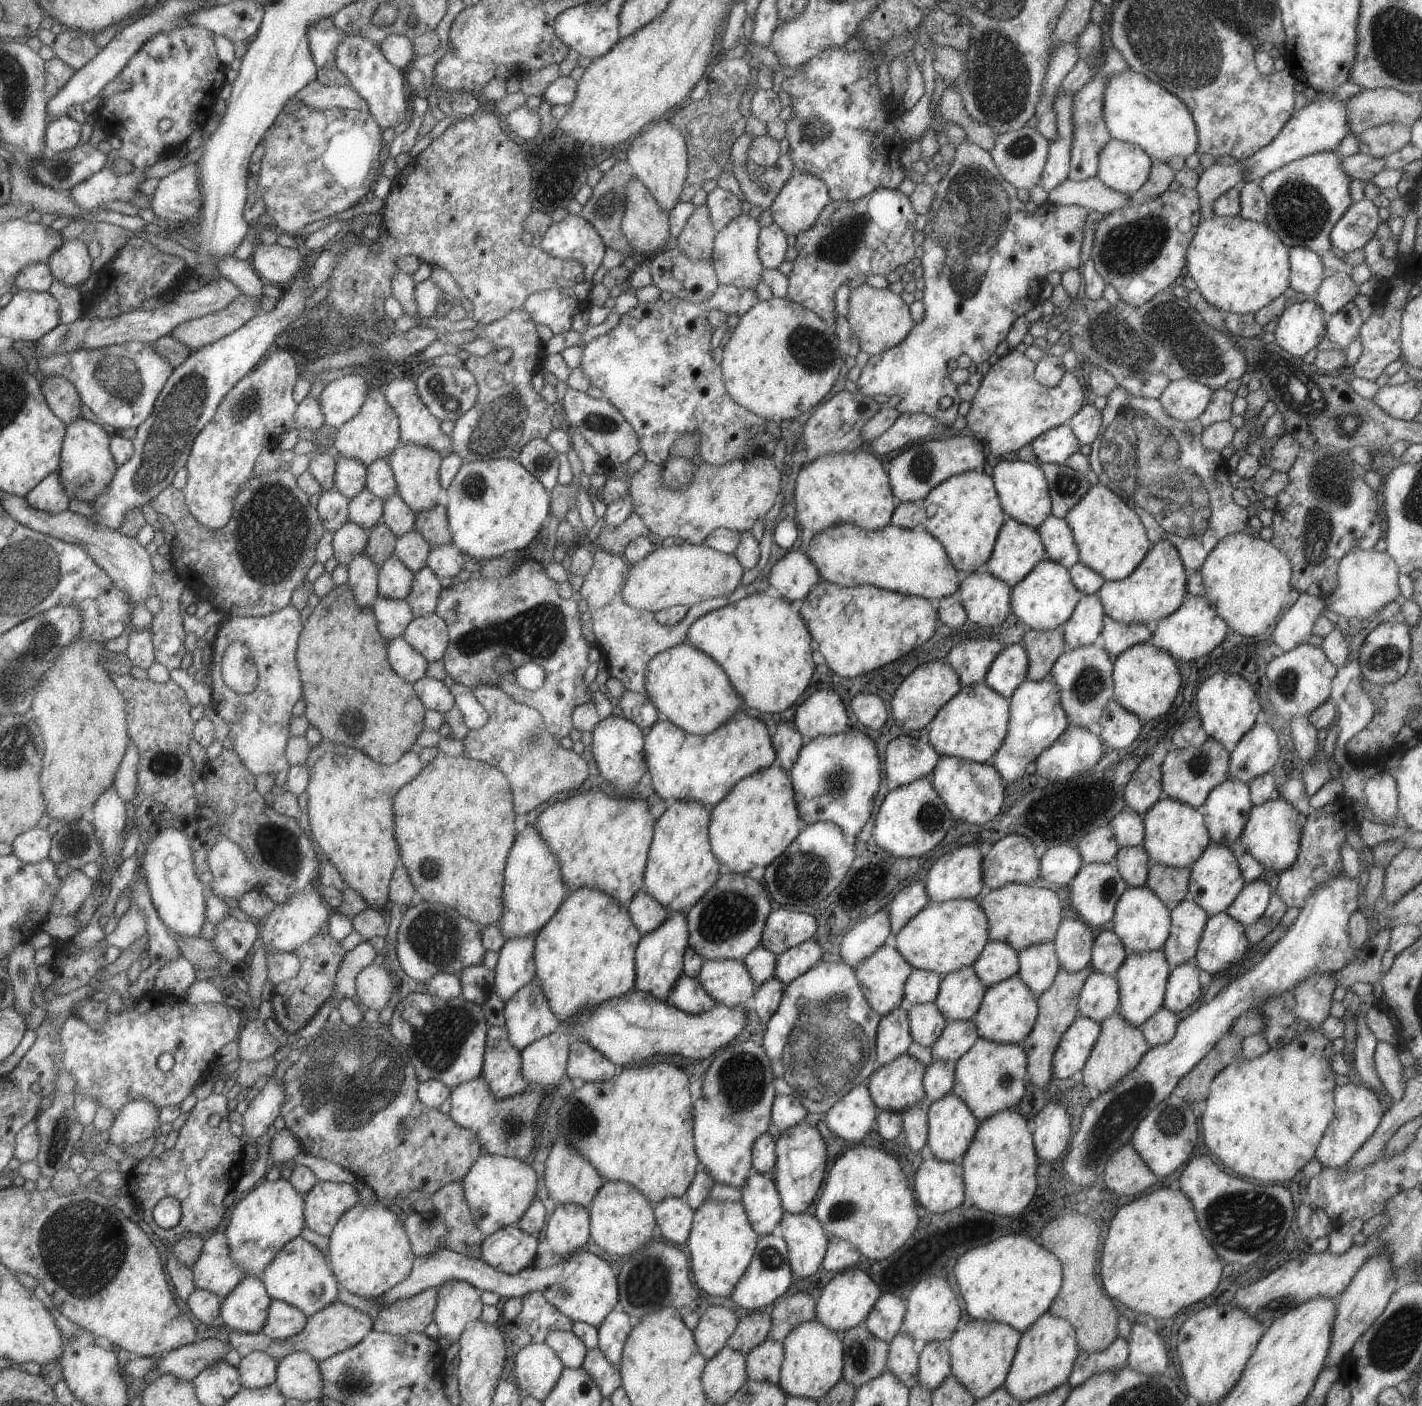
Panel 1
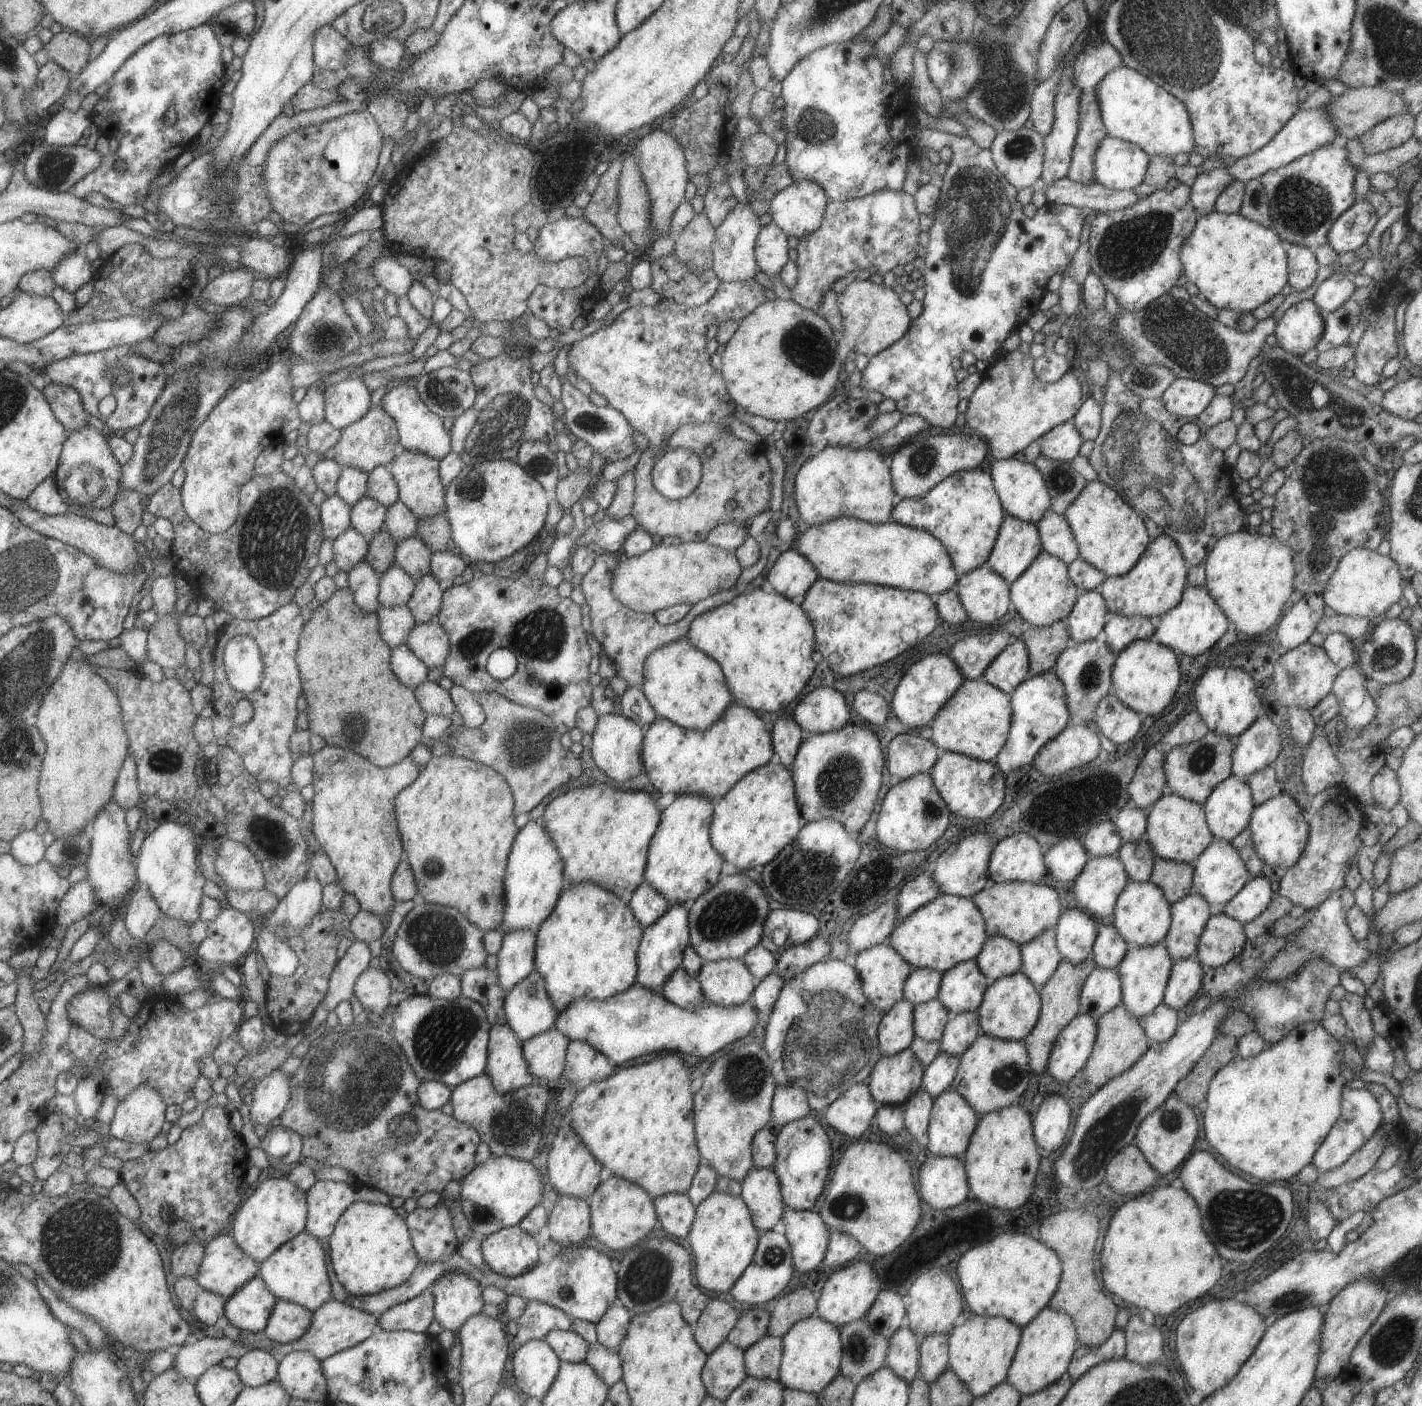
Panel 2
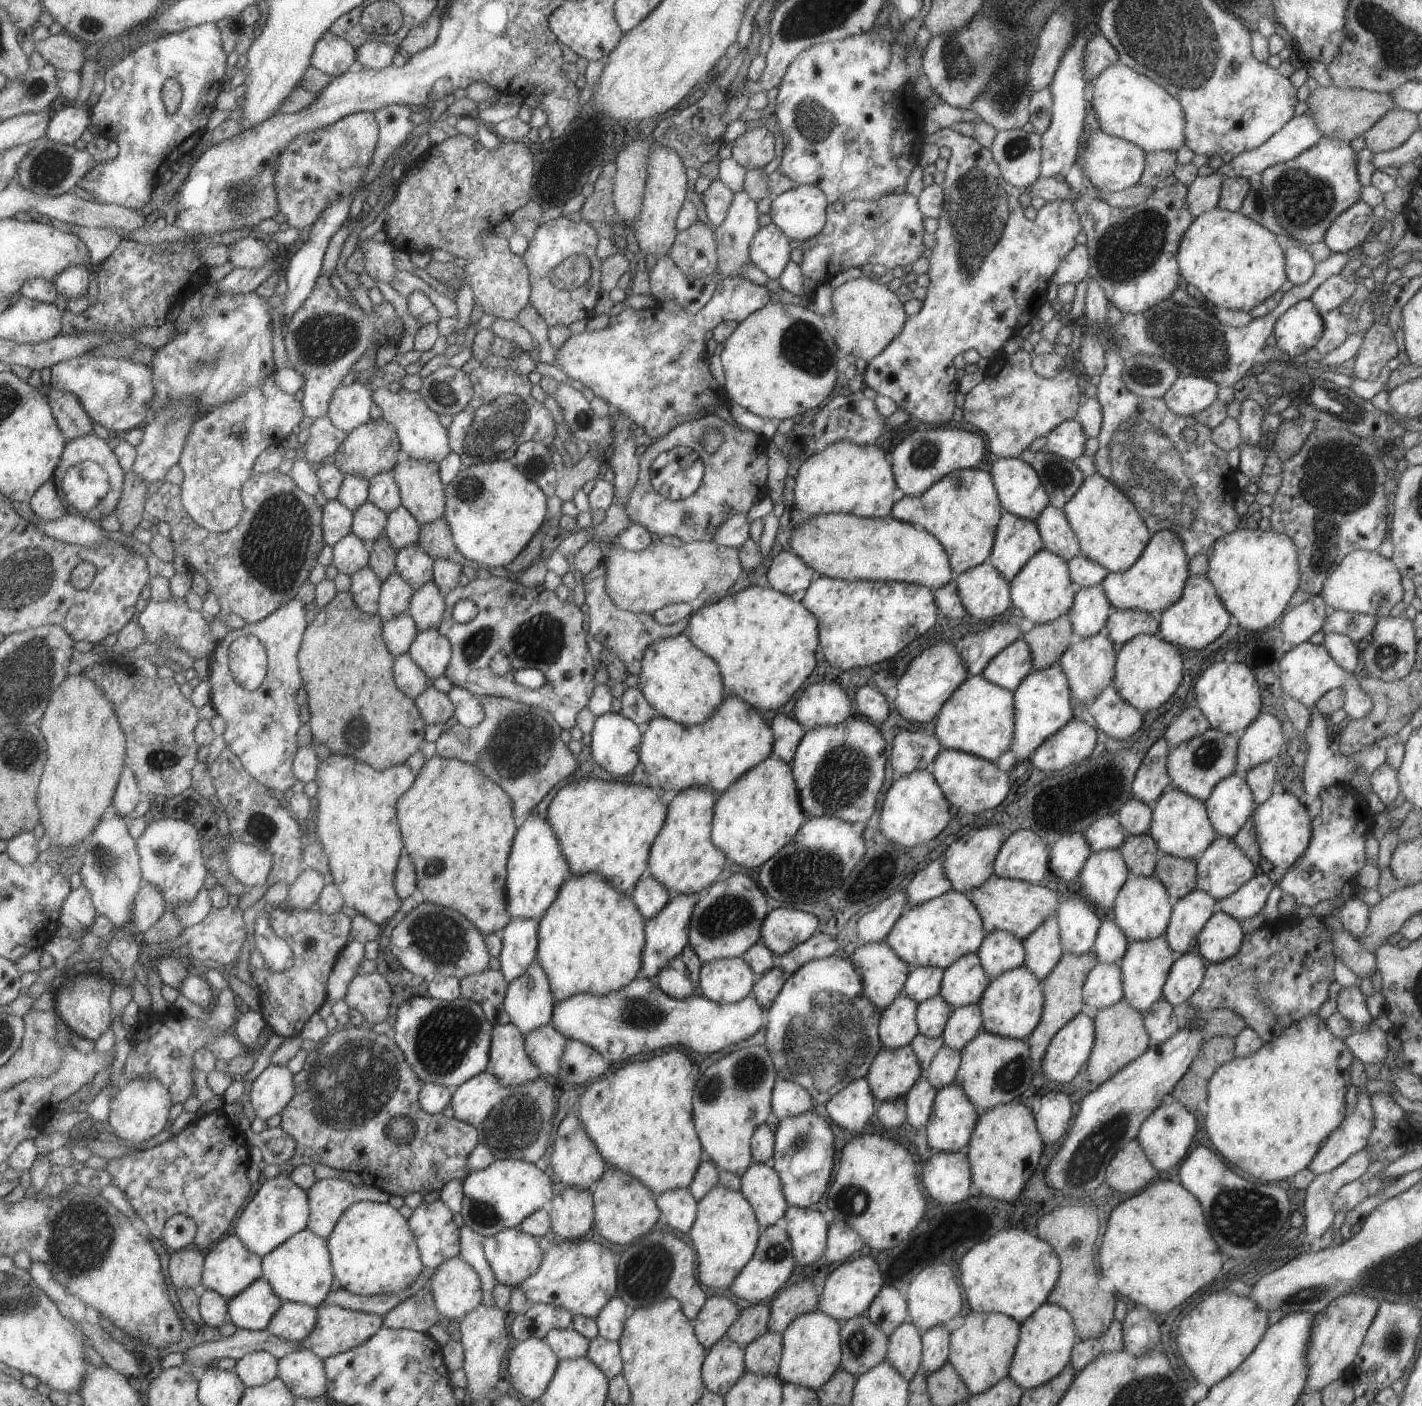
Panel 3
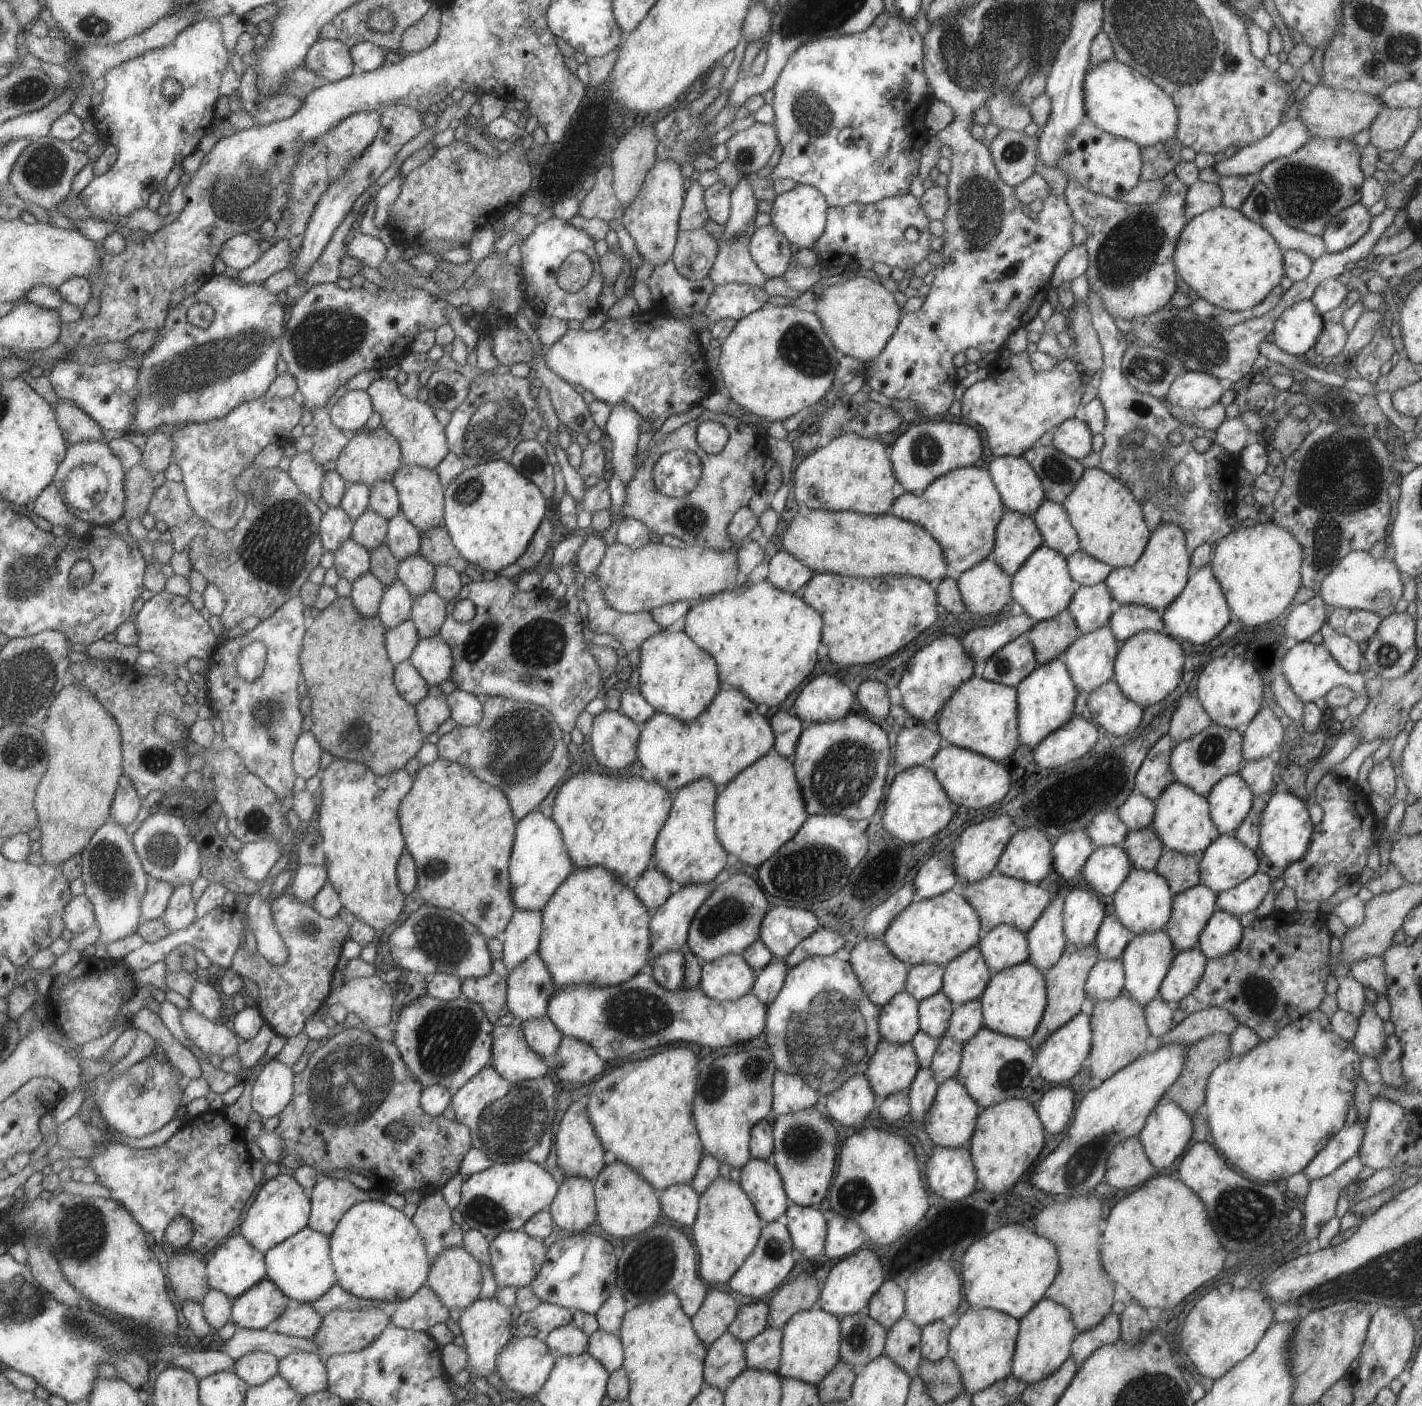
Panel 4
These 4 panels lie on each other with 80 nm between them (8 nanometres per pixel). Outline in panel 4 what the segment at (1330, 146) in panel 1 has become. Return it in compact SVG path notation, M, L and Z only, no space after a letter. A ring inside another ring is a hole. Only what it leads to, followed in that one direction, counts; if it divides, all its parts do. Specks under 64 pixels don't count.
M1299 118L1289 120L1283 124L1274 126L1264 137L1258 138L1255 142L1238 148L1234 155L1220 160L1212 168L1219 177L1228 177L1231 175L1245 176L1255 175L1269 162L1297 150L1300 146L1306 144L1311 138L1303 123Z

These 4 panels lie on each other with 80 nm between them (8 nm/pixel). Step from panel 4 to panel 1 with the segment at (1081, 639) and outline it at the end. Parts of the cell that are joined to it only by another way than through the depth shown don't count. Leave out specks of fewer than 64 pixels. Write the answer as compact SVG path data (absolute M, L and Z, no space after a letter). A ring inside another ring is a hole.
M1091 643L1067 648L1053 663L1049 676L1058 686L1060 703L1069 724L1088 728L1093 722L1098 722L1106 702L1114 696L1112 661L1103 646Z

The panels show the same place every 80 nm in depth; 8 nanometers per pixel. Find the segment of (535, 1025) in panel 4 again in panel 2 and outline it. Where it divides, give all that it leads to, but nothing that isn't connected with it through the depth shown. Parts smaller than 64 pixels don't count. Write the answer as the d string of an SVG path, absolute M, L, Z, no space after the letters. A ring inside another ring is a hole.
M555 1027L521 1043L522 1053L533 1078L544 1083L562 1075L569 1039Z

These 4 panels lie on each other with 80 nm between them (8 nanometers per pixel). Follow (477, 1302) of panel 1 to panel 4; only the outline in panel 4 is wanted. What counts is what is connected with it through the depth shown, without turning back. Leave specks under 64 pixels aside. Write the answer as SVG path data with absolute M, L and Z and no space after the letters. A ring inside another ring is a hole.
M462 1246L449 1247L435 1256L424 1284L433 1290L447 1310L450 1308L463 1310L478 1298L481 1277L480 1265L471 1254L467 1253L467 1250Z

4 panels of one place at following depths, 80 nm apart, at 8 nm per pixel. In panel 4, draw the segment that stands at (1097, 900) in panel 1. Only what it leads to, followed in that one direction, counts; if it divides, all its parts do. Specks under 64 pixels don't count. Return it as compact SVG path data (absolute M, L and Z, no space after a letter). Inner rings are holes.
M1103 845L1094 847L1079 873L1097 896L1111 896L1132 866L1122 846Z

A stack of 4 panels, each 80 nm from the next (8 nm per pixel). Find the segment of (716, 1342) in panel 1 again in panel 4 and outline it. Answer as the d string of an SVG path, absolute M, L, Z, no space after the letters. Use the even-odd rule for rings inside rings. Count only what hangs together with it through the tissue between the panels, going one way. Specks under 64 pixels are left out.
M709 1289L701 1306L690 1318L697 1338L705 1346L717 1340L721 1334L727 1331L737 1309L738 1306L730 1294L721 1290Z

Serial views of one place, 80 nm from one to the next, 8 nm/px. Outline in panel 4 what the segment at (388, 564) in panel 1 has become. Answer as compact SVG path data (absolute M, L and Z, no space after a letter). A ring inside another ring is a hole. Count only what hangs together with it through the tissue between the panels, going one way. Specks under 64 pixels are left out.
M399 579L385 587L377 614L385 630L392 629L410 618L412 599L406 586Z

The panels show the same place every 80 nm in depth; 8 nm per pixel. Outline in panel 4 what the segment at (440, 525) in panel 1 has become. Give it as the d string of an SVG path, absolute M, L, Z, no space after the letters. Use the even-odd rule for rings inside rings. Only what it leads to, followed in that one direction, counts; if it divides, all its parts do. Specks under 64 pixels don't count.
M444 526L433 527L420 533L420 551L418 553L433 566L445 565L459 574L463 574L467 568L468 562L453 546L450 534Z

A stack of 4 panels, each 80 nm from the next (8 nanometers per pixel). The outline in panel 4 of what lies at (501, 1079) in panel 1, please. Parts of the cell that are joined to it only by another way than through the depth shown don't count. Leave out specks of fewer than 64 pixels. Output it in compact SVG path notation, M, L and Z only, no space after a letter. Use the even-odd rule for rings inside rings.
M495 1025L492 1028L491 1066L510 1083L542 1077L548 1074L547 1063L525 1042L521 1027L513 1025Z

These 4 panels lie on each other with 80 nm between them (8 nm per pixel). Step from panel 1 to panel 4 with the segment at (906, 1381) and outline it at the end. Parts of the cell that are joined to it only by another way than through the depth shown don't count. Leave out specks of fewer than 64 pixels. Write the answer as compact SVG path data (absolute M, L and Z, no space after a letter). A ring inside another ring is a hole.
M898 1318L886 1330L883 1354L913 1378L922 1359L920 1328L908 1318Z

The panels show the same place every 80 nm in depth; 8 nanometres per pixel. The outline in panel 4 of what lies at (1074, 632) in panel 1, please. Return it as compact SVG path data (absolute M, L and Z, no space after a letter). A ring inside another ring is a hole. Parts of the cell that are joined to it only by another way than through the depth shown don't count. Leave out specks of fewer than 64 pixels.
M1104 581L1094 585L1080 585L1067 605L1075 624L1082 633L1100 629L1109 624L1112 596Z

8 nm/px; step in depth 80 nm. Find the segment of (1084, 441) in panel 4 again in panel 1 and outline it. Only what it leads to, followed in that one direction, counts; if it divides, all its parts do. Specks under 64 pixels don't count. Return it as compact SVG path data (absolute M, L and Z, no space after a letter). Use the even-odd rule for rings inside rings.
M1067 423L1046 430L1031 441L1031 446L1038 464L1063 463L1081 447Z

